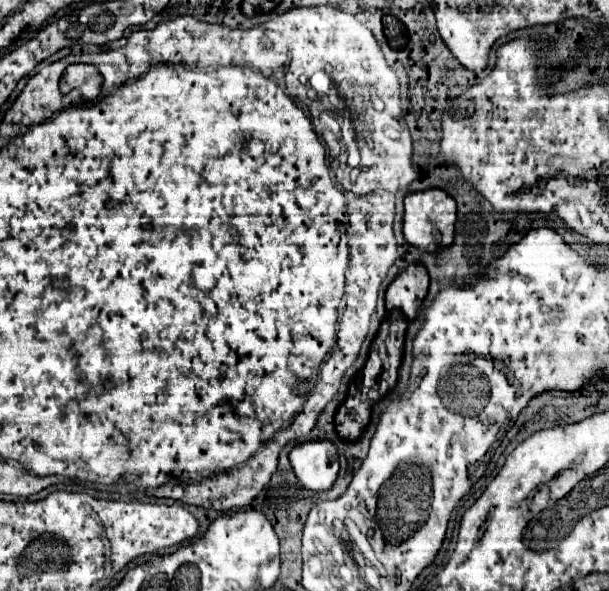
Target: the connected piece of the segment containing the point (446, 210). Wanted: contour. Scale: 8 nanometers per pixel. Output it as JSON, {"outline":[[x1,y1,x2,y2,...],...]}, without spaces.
{"outline":[[426,190,408,194,404,198,404,238,410,246,422,252,436,252,448,248,454,242,454,222,456,222,456,202,442,190]]}

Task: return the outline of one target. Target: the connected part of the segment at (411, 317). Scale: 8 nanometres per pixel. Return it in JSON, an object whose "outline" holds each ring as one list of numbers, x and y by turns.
{"outline":[[408,266,386,290,386,310,398,308,408,322,414,322,422,300,428,294,428,272,424,266]]}

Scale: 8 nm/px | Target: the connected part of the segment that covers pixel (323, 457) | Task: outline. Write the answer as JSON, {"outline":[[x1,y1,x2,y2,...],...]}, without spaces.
{"outline":[[328,440,296,446,290,464,300,486,310,492,326,492,338,478,338,452]]}

